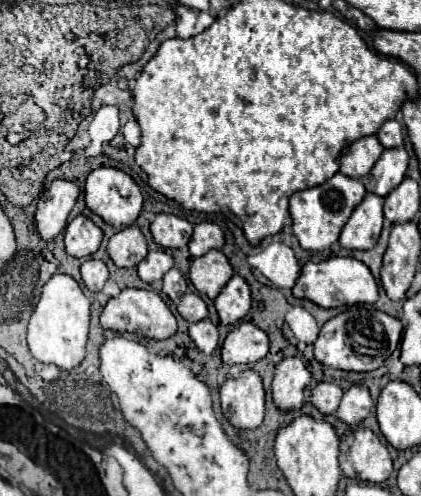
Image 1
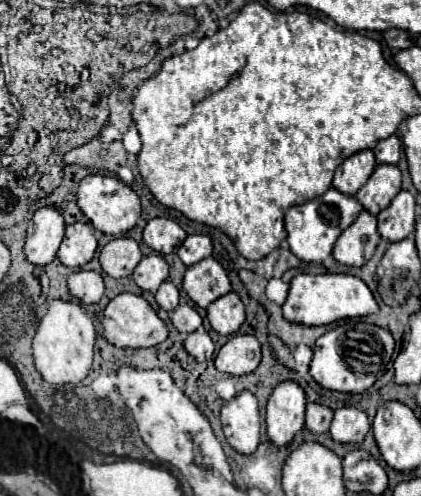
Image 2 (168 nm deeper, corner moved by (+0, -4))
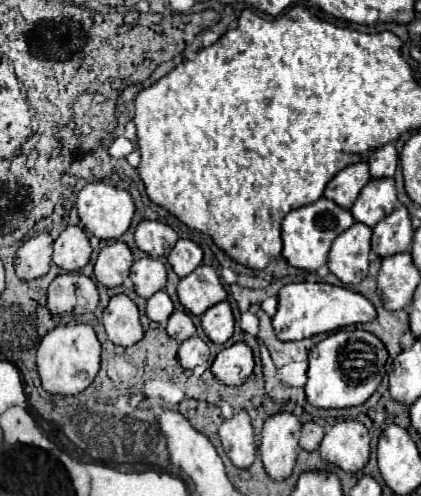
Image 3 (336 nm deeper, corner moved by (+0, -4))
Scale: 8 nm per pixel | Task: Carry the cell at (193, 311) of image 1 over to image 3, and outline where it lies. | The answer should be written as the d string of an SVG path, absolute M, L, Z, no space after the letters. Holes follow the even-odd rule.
M178 310L178 312L174 312L174 314L170 316L168 326L166 326L166 332L168 332L174 340L184 342L186 338L190 338L190 336L196 334L196 326L194 326L190 314Z

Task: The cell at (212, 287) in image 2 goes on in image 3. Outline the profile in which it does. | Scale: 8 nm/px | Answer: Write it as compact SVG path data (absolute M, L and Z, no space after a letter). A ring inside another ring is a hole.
M200 264L192 274L178 284L180 304L196 316L202 316L210 306L226 300L226 290L212 266Z

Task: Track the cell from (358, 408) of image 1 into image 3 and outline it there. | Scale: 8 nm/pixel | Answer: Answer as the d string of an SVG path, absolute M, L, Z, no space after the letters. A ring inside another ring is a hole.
M340 420L320 442L320 454L342 470L358 472L368 462L370 434L358 420Z

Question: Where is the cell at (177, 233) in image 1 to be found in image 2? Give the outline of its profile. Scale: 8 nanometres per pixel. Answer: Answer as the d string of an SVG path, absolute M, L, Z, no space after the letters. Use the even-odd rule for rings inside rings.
M154 218L146 224L142 232L142 240L148 248L156 250L158 254L174 252L186 238L186 232L170 218Z

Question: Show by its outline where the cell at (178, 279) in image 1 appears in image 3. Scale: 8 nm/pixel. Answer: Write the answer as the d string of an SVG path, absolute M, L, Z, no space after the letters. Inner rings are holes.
M160 290L160 292L156 292L154 296L148 298L146 314L148 314L150 320L164 324L170 318L172 312L174 312L174 304L172 304L172 300L170 300L166 290Z

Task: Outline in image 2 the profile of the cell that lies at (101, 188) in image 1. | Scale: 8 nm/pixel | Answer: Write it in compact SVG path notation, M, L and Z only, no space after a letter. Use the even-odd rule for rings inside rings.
M86 176L80 182L76 200L84 216L92 222L92 226L104 234L120 236L132 230L140 218L140 200L136 192L130 186L126 186L122 180L112 178L112 176Z

